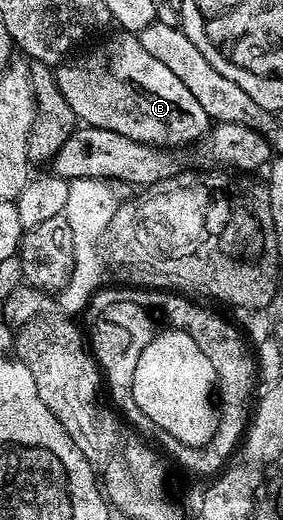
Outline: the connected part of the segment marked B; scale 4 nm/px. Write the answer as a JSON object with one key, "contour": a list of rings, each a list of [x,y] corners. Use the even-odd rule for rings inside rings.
{"contour":[[[120,32],[118,36],[109,38],[104,45],[97,46],[84,57],[72,56],[64,60],[55,69],[57,87],[61,87],[61,95],[65,95],[65,103],[73,107],[76,118],[83,125],[105,127],[109,131],[117,131],[117,135],[125,135],[146,145],[176,147],[206,137],[213,122],[205,107],[201,107],[201,103],[197,103],[196,97],[190,93],[189,87],[185,87],[185,83],[181,83],[181,79],[177,79],[177,75],[165,67],[165,63],[153,59],[153,55],[141,47],[136,34]]]}

